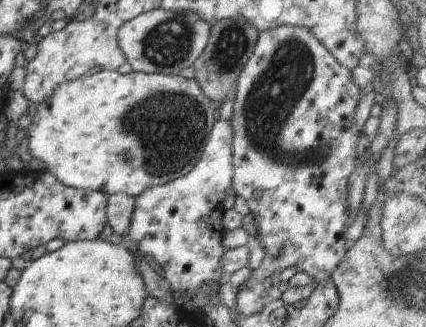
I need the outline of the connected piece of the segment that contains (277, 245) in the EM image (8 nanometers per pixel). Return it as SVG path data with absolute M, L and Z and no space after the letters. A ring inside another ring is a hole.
M281 25L277 28L272 28L271 30L264 30L263 32L260 32L257 37L257 42L254 48L254 51L252 52L252 55L250 56L250 59L246 62L246 65L242 68L242 71L240 72L238 81L237 81L237 90L235 93L234 98L234 105L233 105L233 115L231 117L230 123L233 129L233 148L232 148L232 155L233 155L233 166L234 166L234 173L233 173L233 180L232 180L232 187L233 187L233 193L237 196L243 197L246 200L247 206L249 207L250 213L252 213L252 217L254 217L254 221L256 221L256 225L258 225L257 228L257 237L260 239L261 245L264 249L266 249L266 256L263 259L262 264L257 270L254 270L252 272L252 275L250 278L248 278L244 285L240 287L242 288L250 288L250 289L257 289L261 290L262 288L262 281L266 279L267 277L271 277L273 273L276 273L278 270L284 270L287 267L295 267L298 269L298 271L302 271L304 273L307 273L310 275L310 277L313 277L316 282L323 282L328 279L330 279L332 273L334 273L334 270L336 269L336 266L344 259L344 256L346 255L346 252L348 251L351 244L348 241L345 241L344 233L346 231L347 221L349 220L349 202L347 201L347 185L349 182L349 177L352 175L352 172L355 170L355 168L358 166L360 160L357 159L357 155L355 154L355 147L356 142L358 141L360 132L358 131L356 125L354 125L352 118L354 116L354 111L356 111L356 105L358 103L358 100L360 98L360 91L358 90L358 86L356 83L352 80L351 77L351 70L346 69L341 63L338 63L332 55L330 55L330 52L315 38L315 35L308 29L308 28L300 28L298 26L289 26L289 25ZM326 207L338 207L338 211L334 211L334 215L326 215L326 211L322 211L322 209L326 209Z

